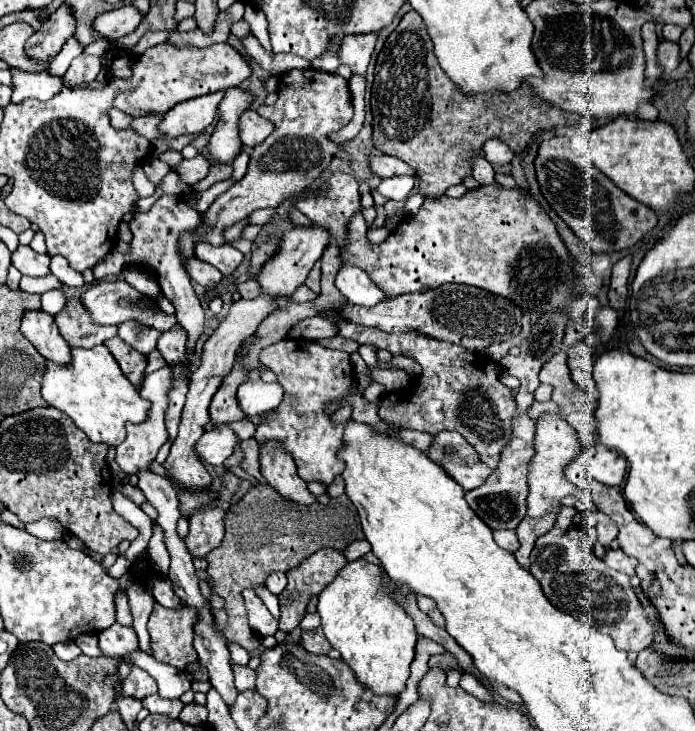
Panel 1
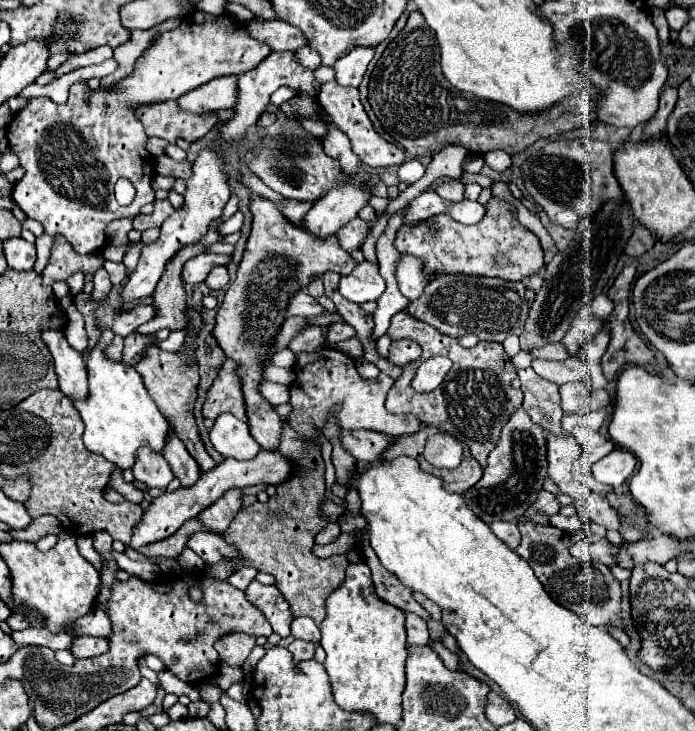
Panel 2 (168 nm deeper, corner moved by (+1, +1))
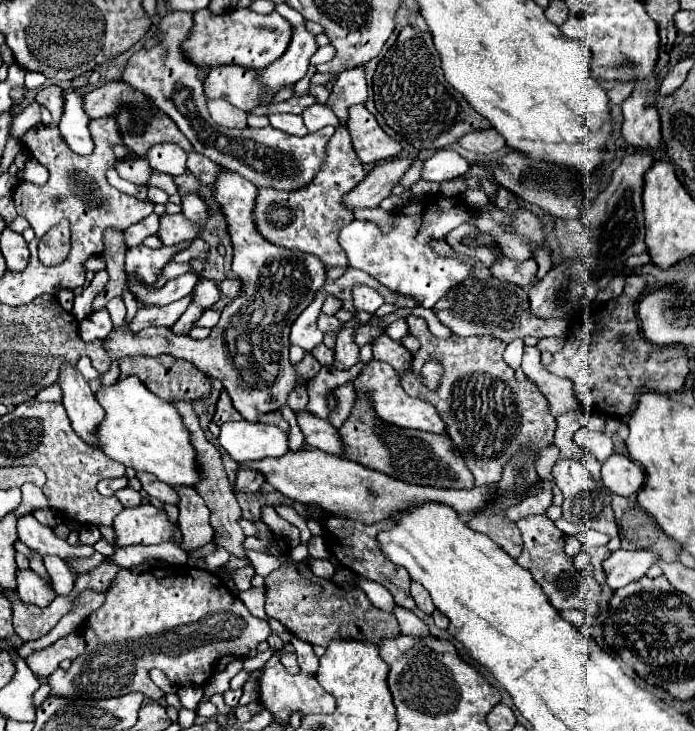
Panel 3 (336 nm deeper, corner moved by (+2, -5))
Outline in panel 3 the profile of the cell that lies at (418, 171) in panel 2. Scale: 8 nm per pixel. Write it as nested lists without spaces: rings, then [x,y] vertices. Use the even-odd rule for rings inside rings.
[[[452,148],[438,150],[422,166],[420,178],[428,182],[446,182],[464,176],[470,170],[470,164]]]

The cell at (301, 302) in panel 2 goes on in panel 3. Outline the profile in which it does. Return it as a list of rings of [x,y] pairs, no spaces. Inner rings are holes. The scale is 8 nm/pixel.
[[[320,314],[318,316],[318,328],[322,332],[328,332],[328,330],[340,330],[340,322],[334,318],[334,316],[328,316],[328,314]]]

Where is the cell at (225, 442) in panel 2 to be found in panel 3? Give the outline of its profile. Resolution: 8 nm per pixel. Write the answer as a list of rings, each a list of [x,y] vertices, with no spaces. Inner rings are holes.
[[[240,420],[240,422],[224,422],[220,426],[220,436],[218,436],[218,442],[220,446],[236,460],[236,462],[246,462],[246,460],[262,460],[262,458],[268,458],[268,456],[280,456],[280,454],[286,454],[288,450],[288,438],[286,434],[276,428],[276,426],[268,426],[268,424],[250,424],[246,420]]]

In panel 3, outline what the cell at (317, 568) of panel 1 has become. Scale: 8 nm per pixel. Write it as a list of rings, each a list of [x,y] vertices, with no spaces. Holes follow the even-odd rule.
[[[242,568],[242,570],[236,570],[234,574],[232,574],[232,580],[236,582],[236,586],[238,586],[238,590],[240,592],[246,592],[246,590],[250,590],[252,588],[252,578],[254,578],[254,568]]]

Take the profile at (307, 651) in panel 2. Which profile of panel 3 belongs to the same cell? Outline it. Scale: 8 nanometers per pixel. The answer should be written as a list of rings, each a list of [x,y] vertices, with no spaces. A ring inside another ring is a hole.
[[[284,652],[284,654],[280,654],[280,662],[282,662],[282,666],[284,666],[290,674],[298,674],[298,672],[300,672],[298,656],[296,656],[294,652]]]

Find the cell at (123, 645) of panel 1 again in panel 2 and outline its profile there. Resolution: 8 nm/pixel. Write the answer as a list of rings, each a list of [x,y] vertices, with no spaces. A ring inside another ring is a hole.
[[[75,636],[69,650],[75,658],[99,656],[107,650],[107,640],[105,638],[93,638],[93,636]]]

